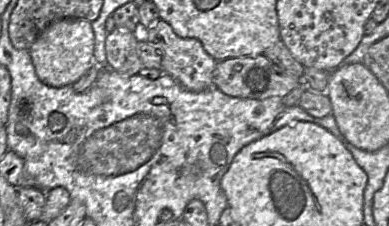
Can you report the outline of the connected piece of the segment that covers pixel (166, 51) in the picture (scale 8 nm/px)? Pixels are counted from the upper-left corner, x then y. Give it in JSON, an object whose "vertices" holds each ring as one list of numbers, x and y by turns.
{"vertices":[[157,19,147,28,147,39,161,53,162,74,169,74,183,88,192,92,201,92,216,87,212,81,212,73,217,61,206,52,198,39,178,36,172,27,162,19]]}

